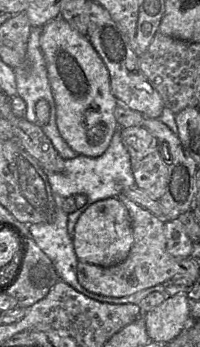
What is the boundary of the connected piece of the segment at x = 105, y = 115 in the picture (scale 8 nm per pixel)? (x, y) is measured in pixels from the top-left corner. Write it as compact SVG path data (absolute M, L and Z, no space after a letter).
M61 16L43 26L40 47L46 62L48 78L56 104L57 126L62 138L79 155L101 156L107 150L118 128L118 123L114 116L118 101L111 91L107 67L89 38L73 29Z

